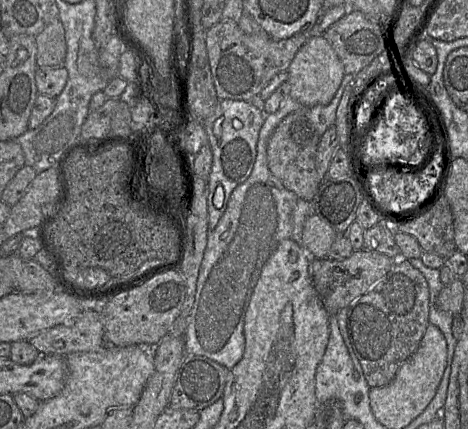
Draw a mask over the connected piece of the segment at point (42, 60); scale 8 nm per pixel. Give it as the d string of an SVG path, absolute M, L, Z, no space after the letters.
M54 19L35 36L37 67L63 66L66 56L65 31L59 19Z

